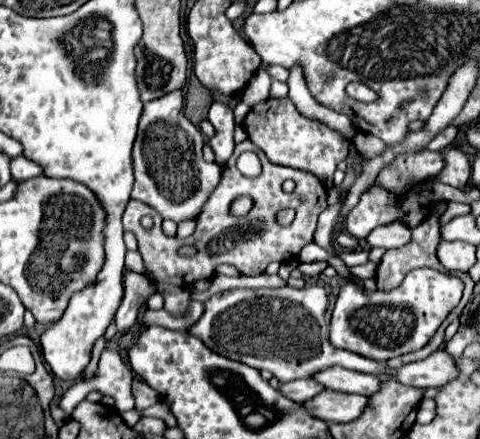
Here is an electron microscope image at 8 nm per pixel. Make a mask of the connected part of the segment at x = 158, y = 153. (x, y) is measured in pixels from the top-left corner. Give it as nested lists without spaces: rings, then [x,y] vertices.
[[[182,90],[170,92],[158,100],[146,102],[144,104],[144,114],[140,116],[138,124],[138,136],[134,142],[134,188],[132,188],[132,198],[140,200],[148,206],[152,206],[162,218],[182,222],[188,218],[196,218],[200,214],[202,204],[206,202],[208,194],[216,188],[220,180],[220,166],[218,164],[208,164],[202,158],[202,146],[204,138],[198,126],[194,126],[182,112]]]

